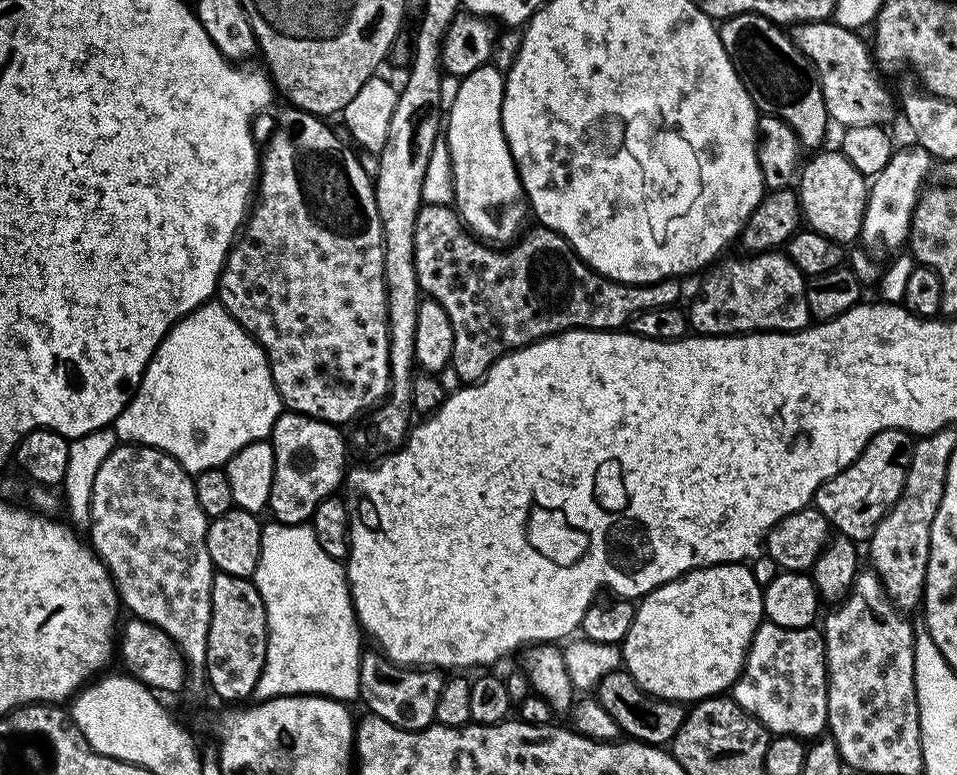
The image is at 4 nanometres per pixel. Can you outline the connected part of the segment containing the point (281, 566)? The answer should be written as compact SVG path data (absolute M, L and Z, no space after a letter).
M268 522L260 533L262 546L254 583L266 610L268 649L264 669L256 683L255 699L263 702L278 696L328 696L331 700L352 702L360 696L362 629L352 603L345 565L318 546L318 538L307 523Z

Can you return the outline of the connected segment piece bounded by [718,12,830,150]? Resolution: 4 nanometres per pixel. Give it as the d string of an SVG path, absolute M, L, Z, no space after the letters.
M747 12L737 16L729 16L718 28L720 41L738 74L738 78L744 82L750 98L756 103L757 109L765 116L777 116L782 122L794 130L794 134L799 138L801 145L805 149L816 150L821 147L824 135L828 132L830 121L826 102L822 98L822 86L820 79L816 76L816 68L798 50L798 46L792 41L791 35L781 25L774 23L768 16L763 16L757 12Z

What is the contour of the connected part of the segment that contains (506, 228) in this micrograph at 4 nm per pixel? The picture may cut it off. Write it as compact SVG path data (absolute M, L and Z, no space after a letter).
M489 62L478 66L476 70L471 70L470 74L466 74L457 83L460 85L457 86L456 93L452 96L452 105L449 108L447 105L446 108L446 136L448 132L446 143L448 159L452 166L450 184L456 187L454 207L461 221L485 242L500 242L496 240L508 242L521 231L520 223L524 220L524 212L526 216L526 197L502 130L502 98L506 76L494 65L495 63Z

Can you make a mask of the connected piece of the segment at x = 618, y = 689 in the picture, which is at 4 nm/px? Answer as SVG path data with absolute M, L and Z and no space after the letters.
M617 670L606 674L596 683L594 699L613 718L625 737L638 740L642 744L657 746L671 745L674 734L684 725L686 708L674 700L660 700L641 690L634 677L627 670Z

